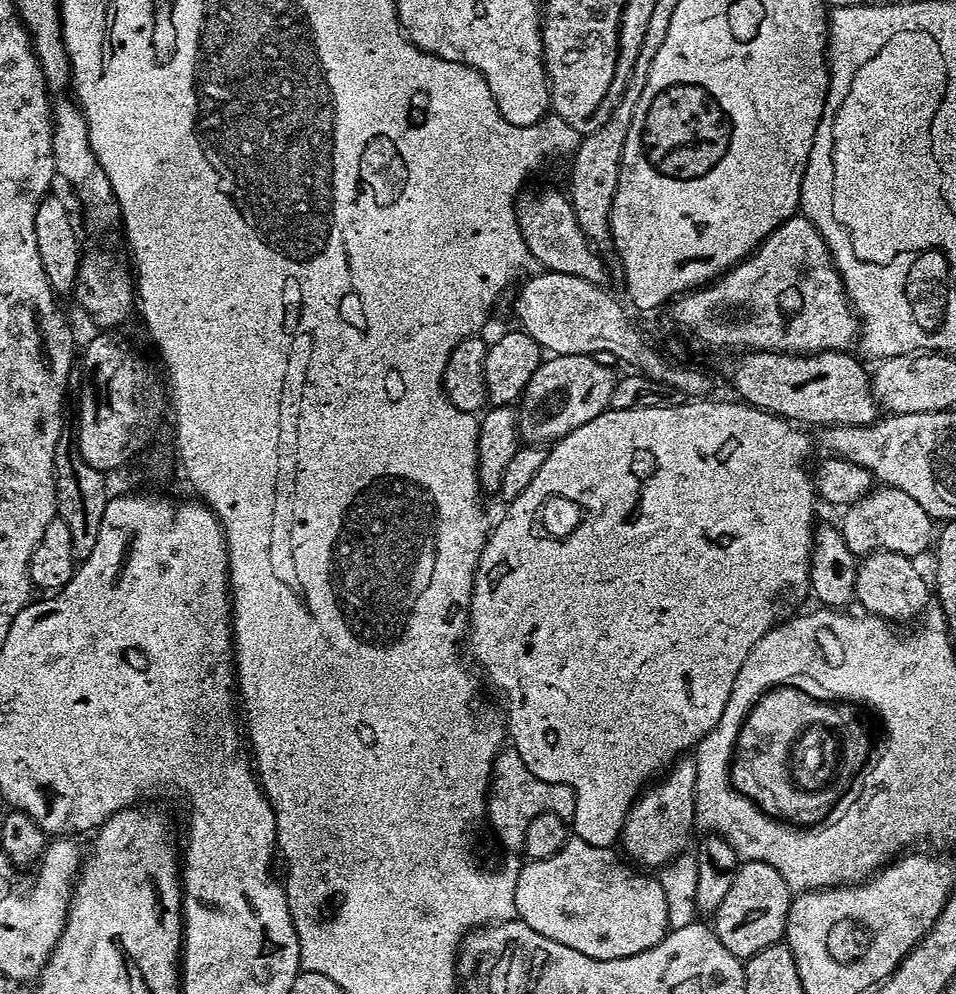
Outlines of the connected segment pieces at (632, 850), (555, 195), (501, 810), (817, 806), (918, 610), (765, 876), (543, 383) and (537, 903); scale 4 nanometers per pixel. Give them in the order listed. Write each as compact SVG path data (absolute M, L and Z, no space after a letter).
M688 754L681 755L655 781L655 784L656 788L645 787L636 797L632 809L629 810L624 820L624 828L620 832L619 839L619 843L624 844L623 851L625 853L628 851L637 865L645 864L645 866L640 866L648 870L659 869L685 851L684 843L687 842L688 835L691 834L696 824L695 759Z
M544 188L541 192L527 192L517 195L516 221L533 261L537 265L540 263L539 267L549 272L574 274L586 278L586 282L591 284L603 285L605 257L582 234L567 195L563 191L555 192L552 188Z
M504 746L497 752L489 780L488 801L485 804L487 823L490 822L497 838L508 850L521 851L528 824L536 816L550 813L562 821L571 821L574 814L573 788L565 783L546 782L534 775L516 748Z
M781 686L763 693L753 703L748 717L740 727L739 752L736 752L734 761L736 784L740 784L740 788L752 796L752 800L760 800L768 812L776 812L776 816L788 816L791 825L796 820L816 820L816 816L822 815L824 808L828 808L834 795L830 789L821 795L798 794L793 791L793 776L786 762L785 748L788 748L788 740L792 739L792 732L805 724L807 719L823 720L842 730L846 740L846 770L849 774L859 773L870 759L868 732L864 729L866 724L863 719L852 720L844 708L828 708L824 700L816 700L796 688Z
M872 552L863 557L856 565L855 603L861 604L867 615L879 616L882 620L915 621L929 605L930 584L924 581L923 574L912 564L915 564L913 557L893 552Z
M749 860L741 863L736 869L734 886L730 886L722 906L714 913L715 934L730 954L741 958L758 954L784 940L789 903L790 889L778 870L764 862Z
M552 354L541 359L538 370L534 370L526 390L520 395L518 401L516 431L519 439L528 446L548 446L560 441L563 436L568 436L570 430L584 428L586 422L590 422L590 418L598 418L598 414L608 411L610 394L614 391L617 379L617 373L613 369L598 365L592 356Z
M572 834L556 853L541 860L529 859L528 865L514 876L516 885L512 897L516 903L516 916L526 922L530 930L538 930L538 934L554 942L562 942L562 946L570 946L570 950L578 950L578 954L586 954L586 958L626 958L642 950L650 950L650 946L654 946L670 931L666 890L662 890L655 875L645 874L631 863L623 864L620 861L621 853L617 852L612 848L590 846L590 842Z

